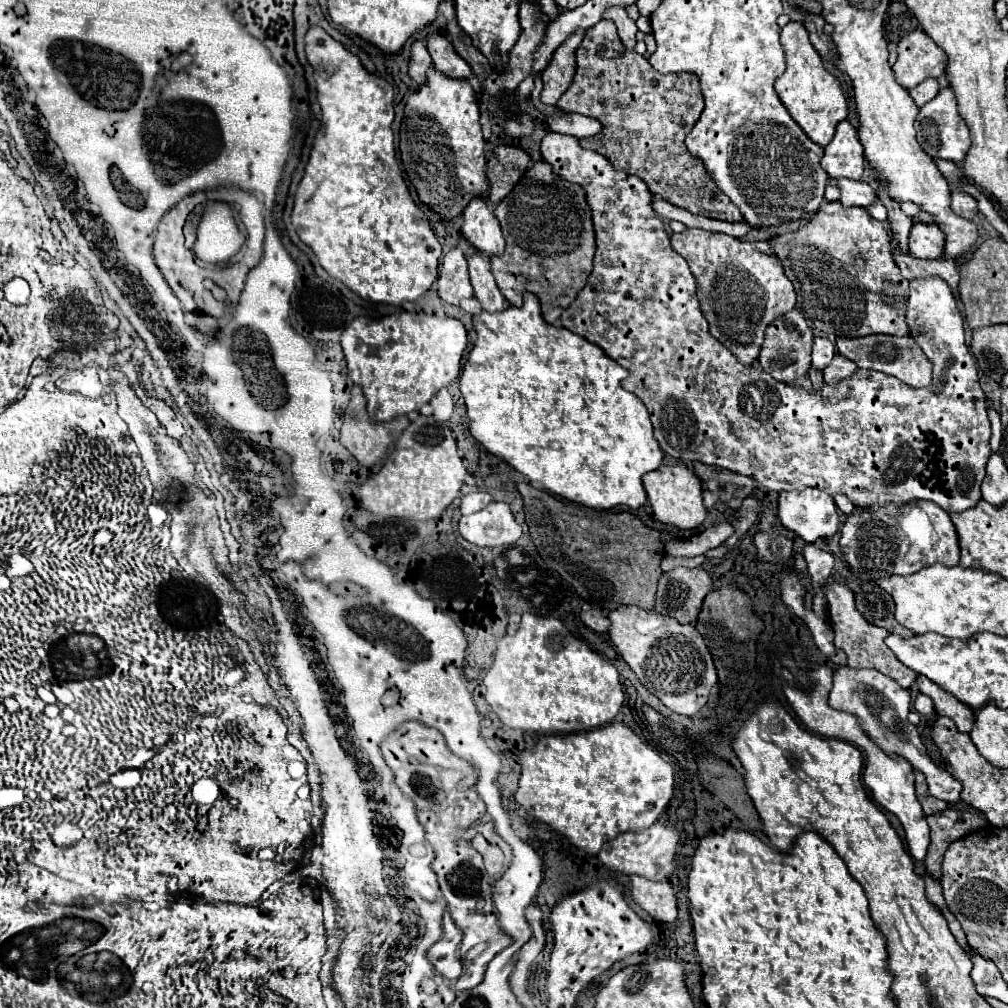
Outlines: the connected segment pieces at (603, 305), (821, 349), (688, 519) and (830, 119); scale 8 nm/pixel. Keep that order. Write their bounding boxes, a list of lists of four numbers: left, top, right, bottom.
[[540,132,992,512],[812,338,834,370],[642,466,706,530],[774,22,848,146]]

